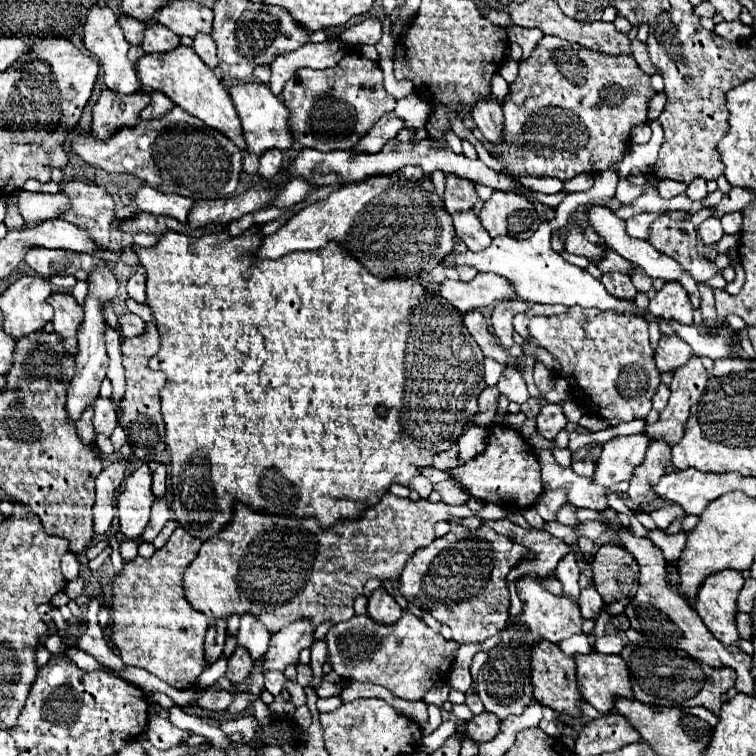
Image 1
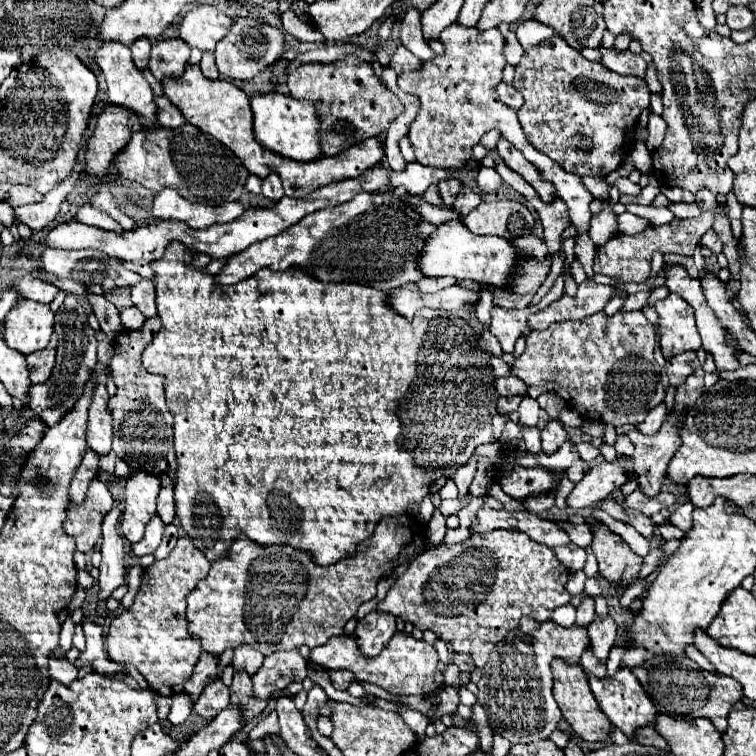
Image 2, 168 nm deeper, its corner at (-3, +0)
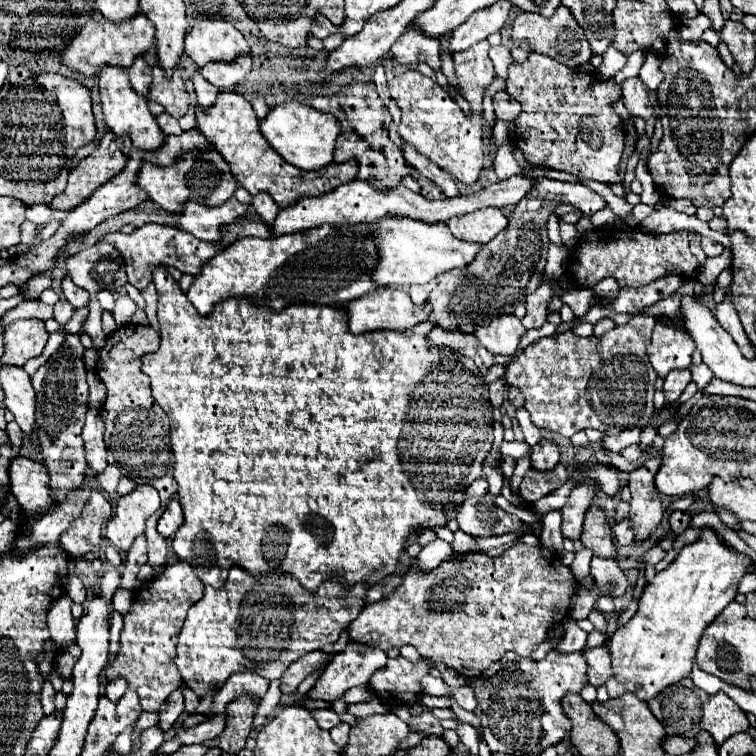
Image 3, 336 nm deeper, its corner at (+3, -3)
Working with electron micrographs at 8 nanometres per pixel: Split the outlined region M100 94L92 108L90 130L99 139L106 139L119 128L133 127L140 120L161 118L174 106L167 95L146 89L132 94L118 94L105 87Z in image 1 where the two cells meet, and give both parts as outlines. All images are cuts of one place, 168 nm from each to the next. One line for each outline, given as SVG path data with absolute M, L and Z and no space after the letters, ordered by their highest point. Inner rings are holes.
M105 87L100 94L92 108L93 124L90 130L99 139L106 139L119 128L135 126L140 122L141 110L148 106L152 97L146 89L132 94L118 94Z
M150 91L151 93L151 102L149 102L148 106L141 110L140 120L151 120L155 118L161 118L165 113L174 106L174 102L172 102L167 95L158 91Z

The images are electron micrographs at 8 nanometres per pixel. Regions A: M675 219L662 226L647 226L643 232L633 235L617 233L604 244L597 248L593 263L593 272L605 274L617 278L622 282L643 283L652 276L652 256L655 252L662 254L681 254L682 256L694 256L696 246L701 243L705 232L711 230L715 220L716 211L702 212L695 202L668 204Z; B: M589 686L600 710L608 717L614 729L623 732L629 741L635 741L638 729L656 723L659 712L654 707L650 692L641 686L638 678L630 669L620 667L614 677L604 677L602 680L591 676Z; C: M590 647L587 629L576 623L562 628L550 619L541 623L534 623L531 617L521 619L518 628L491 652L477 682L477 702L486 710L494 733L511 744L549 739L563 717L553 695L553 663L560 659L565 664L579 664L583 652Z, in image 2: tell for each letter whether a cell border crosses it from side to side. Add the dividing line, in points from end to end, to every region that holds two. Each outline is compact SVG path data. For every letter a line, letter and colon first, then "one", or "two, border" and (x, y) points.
A: two, border (701, 211), (695, 217), (675, 219)
B: one
C: one

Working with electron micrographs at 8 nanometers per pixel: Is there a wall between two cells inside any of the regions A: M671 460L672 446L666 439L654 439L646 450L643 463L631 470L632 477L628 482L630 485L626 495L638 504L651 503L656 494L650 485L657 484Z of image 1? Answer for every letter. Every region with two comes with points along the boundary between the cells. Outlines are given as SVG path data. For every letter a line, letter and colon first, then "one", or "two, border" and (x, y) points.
A: one

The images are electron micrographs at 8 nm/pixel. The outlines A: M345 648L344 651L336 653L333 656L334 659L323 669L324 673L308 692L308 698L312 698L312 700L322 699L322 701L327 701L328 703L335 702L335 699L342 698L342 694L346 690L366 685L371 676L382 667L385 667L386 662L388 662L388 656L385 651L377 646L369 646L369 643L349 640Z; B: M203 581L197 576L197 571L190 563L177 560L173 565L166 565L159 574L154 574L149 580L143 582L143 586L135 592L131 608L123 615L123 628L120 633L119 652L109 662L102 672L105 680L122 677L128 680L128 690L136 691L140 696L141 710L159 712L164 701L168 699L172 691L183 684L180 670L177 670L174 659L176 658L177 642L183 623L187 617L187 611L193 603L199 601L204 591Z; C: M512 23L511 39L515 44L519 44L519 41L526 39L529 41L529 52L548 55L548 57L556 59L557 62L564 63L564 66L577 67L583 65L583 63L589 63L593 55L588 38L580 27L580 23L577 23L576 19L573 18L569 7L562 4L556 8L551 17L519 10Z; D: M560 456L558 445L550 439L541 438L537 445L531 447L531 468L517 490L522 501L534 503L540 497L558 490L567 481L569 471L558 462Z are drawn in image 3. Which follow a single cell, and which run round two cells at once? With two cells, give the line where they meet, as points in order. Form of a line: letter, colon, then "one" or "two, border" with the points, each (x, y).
A: one
B: one
C: one
D: two, border (558, 462), (551, 469), (539, 470), (531, 468)

